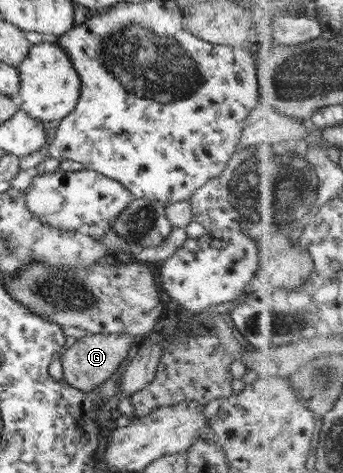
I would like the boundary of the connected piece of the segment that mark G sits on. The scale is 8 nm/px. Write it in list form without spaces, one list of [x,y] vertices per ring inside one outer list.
[[[86,334],[80,339],[69,341],[61,352],[63,380],[80,391],[90,391],[107,380],[127,356],[136,340],[125,334]]]

